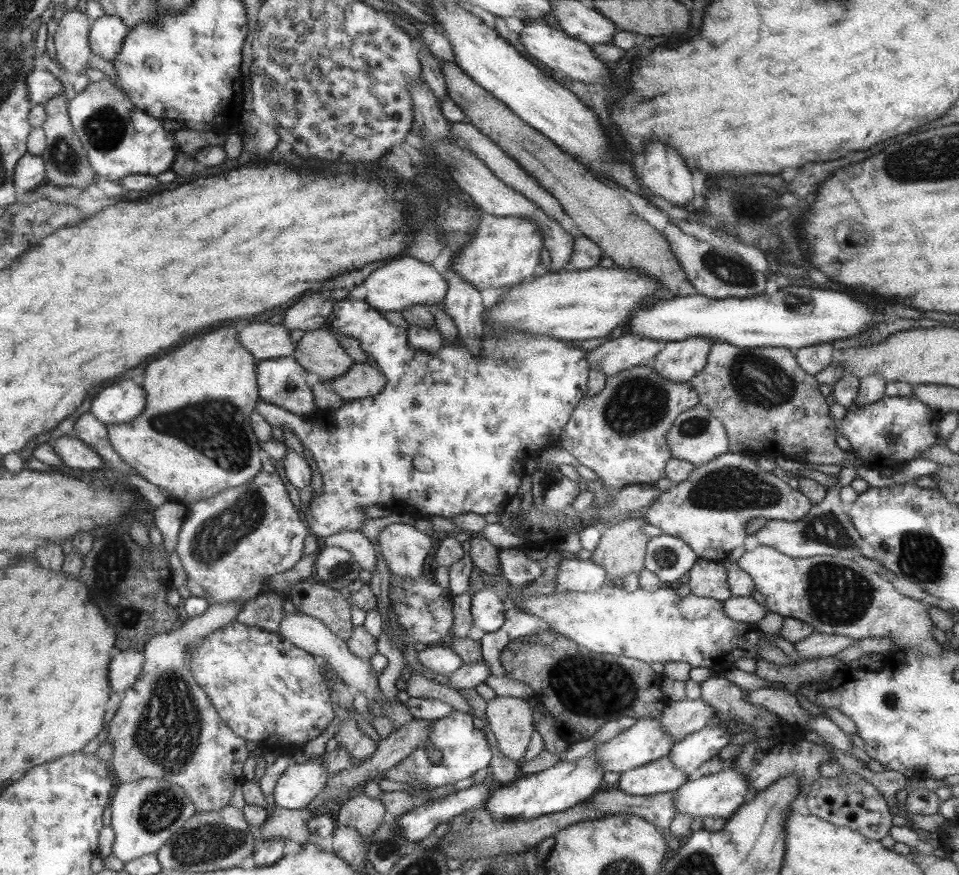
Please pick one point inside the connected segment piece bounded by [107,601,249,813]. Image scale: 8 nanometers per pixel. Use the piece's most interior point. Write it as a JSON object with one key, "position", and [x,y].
{"position":[167,728]}

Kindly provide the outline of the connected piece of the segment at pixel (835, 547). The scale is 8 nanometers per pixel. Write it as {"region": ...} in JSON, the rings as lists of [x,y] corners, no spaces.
{"region":[[[839,478],[837,483],[831,488],[826,488],[825,496],[819,504],[811,507],[811,510],[802,519],[796,521],[768,520],[765,526],[754,533],[759,546],[769,546],[777,549],[788,557],[805,558],[809,556],[835,556],[847,560],[857,560],[863,558],[859,544],[862,538],[855,531],[848,515],[841,510],[841,500],[839,490],[843,484],[843,478]]]}

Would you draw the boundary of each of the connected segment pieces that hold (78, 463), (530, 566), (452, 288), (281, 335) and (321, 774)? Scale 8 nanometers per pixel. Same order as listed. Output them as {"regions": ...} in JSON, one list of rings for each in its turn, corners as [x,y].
{"regions":[[[[62,436],[54,448],[60,454],[65,467],[91,471],[108,470],[108,464],[105,463],[101,454],[79,437]]],[[[505,548],[497,551],[499,575],[507,580],[513,589],[523,589],[531,580],[536,579],[542,567],[529,559],[522,549]]],[[[450,270],[449,274],[451,274],[451,278],[447,282],[446,296],[441,305],[445,314],[454,322],[458,330],[458,338],[463,341],[463,347],[467,347],[471,353],[479,353],[479,341],[485,335],[483,326],[483,310],[485,310],[485,307],[481,303],[479,290],[459,277],[455,271]]],[[[267,321],[249,323],[238,331],[237,339],[243,348],[258,361],[293,356],[295,345],[289,339],[287,327]]],[[[313,757],[305,763],[293,763],[289,765],[277,778],[275,786],[273,788],[273,800],[274,805],[279,808],[289,810],[301,810],[306,808],[307,804],[313,802],[315,796],[317,796],[323,788],[326,786],[327,778],[331,776],[327,775],[327,769],[323,767],[323,759],[320,757]]]]}

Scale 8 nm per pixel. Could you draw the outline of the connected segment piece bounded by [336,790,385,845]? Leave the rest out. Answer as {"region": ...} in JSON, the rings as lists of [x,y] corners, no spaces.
{"region":[[[358,790],[345,798],[336,811],[337,824],[355,829],[366,845],[371,834],[381,825],[385,813],[379,795],[368,795]]]}

